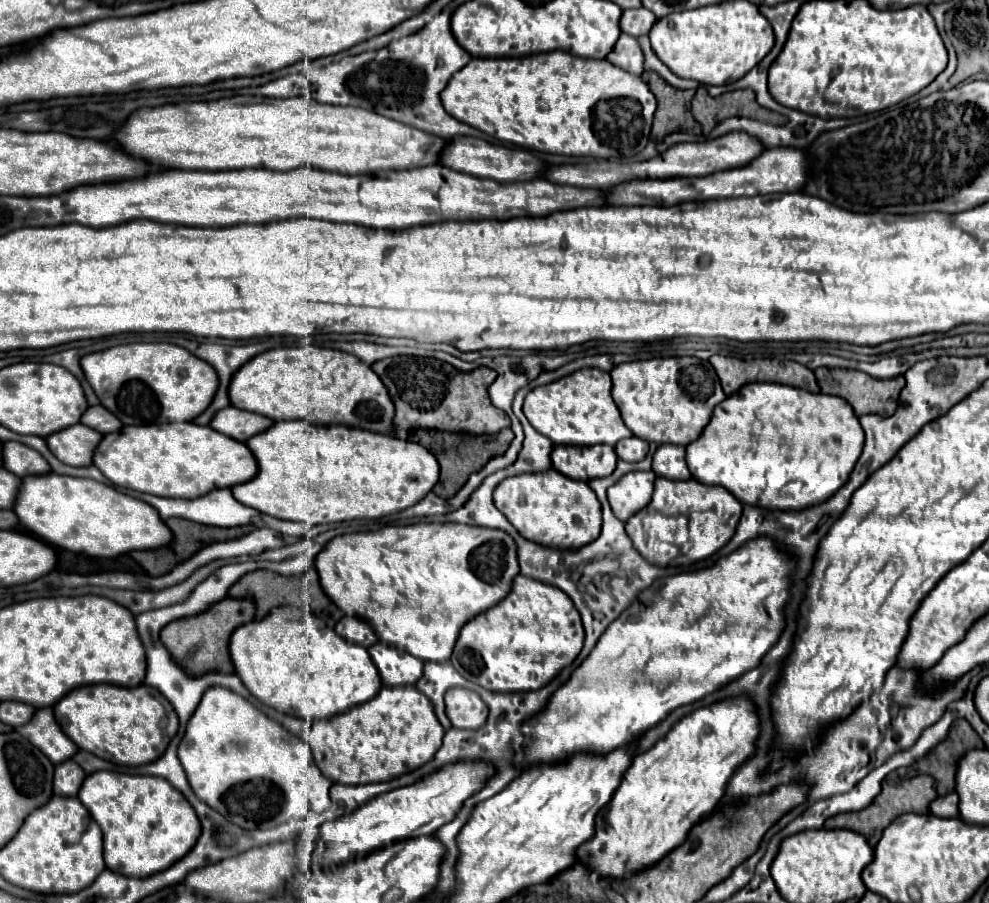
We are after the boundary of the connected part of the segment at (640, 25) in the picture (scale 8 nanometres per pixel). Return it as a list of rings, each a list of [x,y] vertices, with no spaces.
[[[637,8],[637,10],[623,10],[621,16],[621,32],[631,34],[635,38],[649,34],[651,26],[657,22],[657,16],[651,10]]]

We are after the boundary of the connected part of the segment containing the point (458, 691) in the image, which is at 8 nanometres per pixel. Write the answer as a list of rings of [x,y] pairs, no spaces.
[[[451,688],[445,694],[447,716],[455,728],[477,730],[487,720],[487,706],[485,702],[467,688]]]

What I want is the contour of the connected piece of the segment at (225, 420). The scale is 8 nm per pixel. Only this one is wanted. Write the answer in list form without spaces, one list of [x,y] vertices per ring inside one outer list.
[[[227,406],[223,410],[219,410],[215,414],[215,418],[211,420],[211,428],[217,432],[223,432],[229,438],[235,438],[239,442],[247,442],[249,438],[269,430],[273,426],[273,420],[255,414],[255,412],[247,412],[247,410],[239,410],[235,406]]]

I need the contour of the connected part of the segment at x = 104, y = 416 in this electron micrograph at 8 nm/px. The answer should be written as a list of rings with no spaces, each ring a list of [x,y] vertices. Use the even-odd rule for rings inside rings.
[[[91,406],[85,410],[85,414],[81,416],[81,424],[101,432],[101,434],[111,434],[111,432],[117,432],[121,430],[121,422],[109,414],[109,410],[105,410],[105,406]]]

